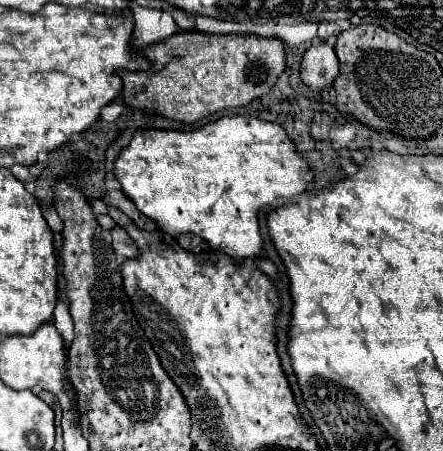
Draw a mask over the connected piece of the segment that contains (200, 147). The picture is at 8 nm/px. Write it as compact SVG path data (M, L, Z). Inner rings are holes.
M225 116L225 118L219 118L215 122L209 122L197 130L135 130L129 146L125 146L117 160L115 160L115 178L119 180L121 184L121 190L123 194L127 194L127 198L149 218L153 218L159 228L171 236L179 236L183 232L193 232L197 236L201 236L203 240L209 242L209 246L213 250L219 250L219 252L225 252L229 256L233 256L235 260L241 260L241 258L253 258L253 256L261 256L263 254L263 240L261 240L261 234L259 234L259 224L257 224L257 212L263 204L275 200L277 196L285 196L285 198L291 198L291 196L297 196L301 194L303 190L307 190L307 184L313 180L311 174L307 174L307 162L299 156L299 152L295 150L291 138L285 134L285 130L279 126L279 124L273 124L273 122L267 122L267 120L261 120L261 118L253 118L253 116Z

